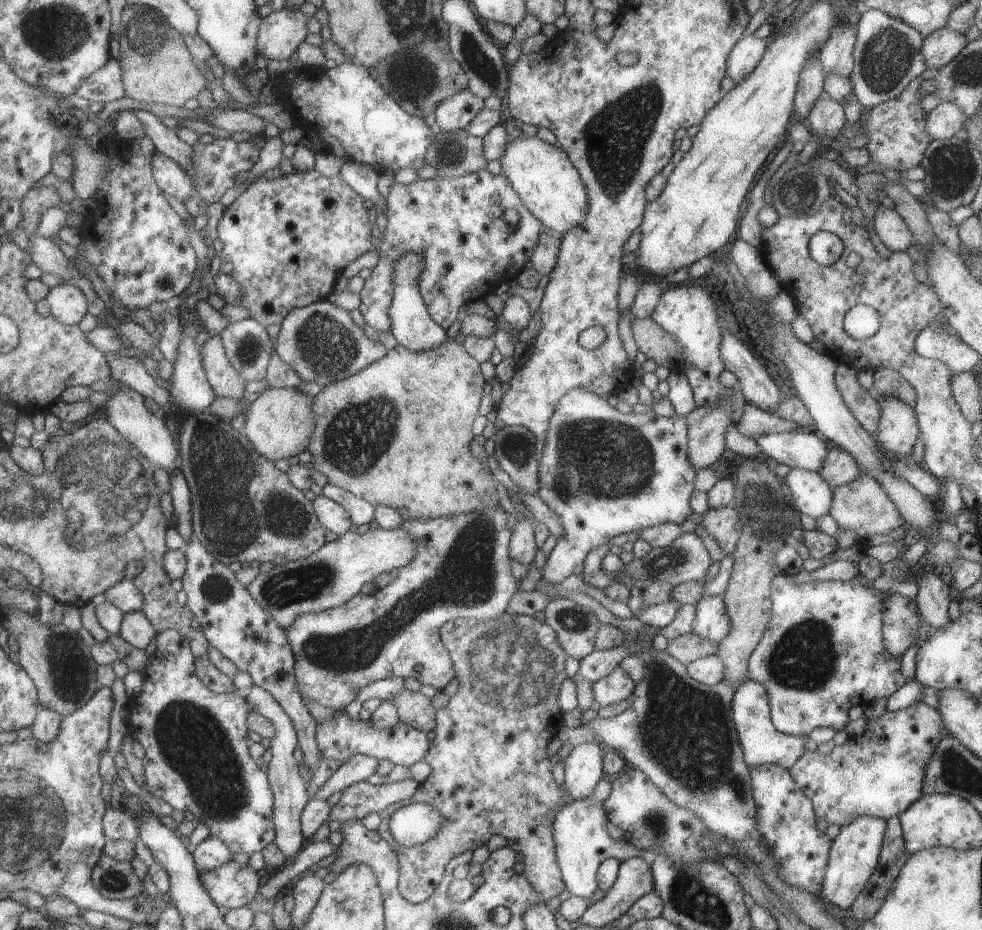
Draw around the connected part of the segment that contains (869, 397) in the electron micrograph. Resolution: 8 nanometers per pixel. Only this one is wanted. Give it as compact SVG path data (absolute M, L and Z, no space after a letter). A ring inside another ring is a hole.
M838 364L834 372L834 383L853 418L863 430L875 436L880 406L872 391L866 391L856 379L857 371L848 365Z

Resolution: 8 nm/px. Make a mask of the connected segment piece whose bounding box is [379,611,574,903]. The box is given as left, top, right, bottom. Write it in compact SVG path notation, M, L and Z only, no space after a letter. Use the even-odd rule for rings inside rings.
M507 611L504 615L494 619L461 618L449 621L447 624L444 624L444 627L441 629L441 638L444 640L446 647L451 653L451 662L456 665L456 679L458 680L459 689L455 695L450 697L447 706L445 706L444 709L437 711L437 726L432 733L432 747L425 758L427 765L430 765L433 768L431 774L420 785L419 790L408 800L408 802L397 802L397 804L393 804L393 806L389 806L389 808L383 810L383 824L381 824L381 830L379 830L381 836L392 845L400 856L401 894L413 903L425 902L435 894L437 887L441 884L441 880L445 876L449 862L453 860L453 856L457 856L457 854L461 854L461 852L467 852L467 850L477 850L477 848L486 845L493 836L501 835L506 838L507 845L510 848L513 848L516 852L523 853L525 870L523 874L532 882L533 888L535 888L543 898L553 903L555 902L556 897L567 889L558 862L556 833L555 830L553 830L553 824L555 824L555 816L557 816L563 808L567 808L574 799L565 788L561 789L561 786L555 782L553 772L551 772L551 770L553 770L553 762L551 762L551 756L549 756L549 752L547 752L547 746L549 746L549 742L557 736L557 733L563 726L563 722L565 722L563 719L564 710L560 703L560 690L562 689L562 684L565 682L565 679L569 676L569 672L567 672L567 660L569 654L563 648L555 630L553 630L553 628L551 628L551 626L549 626L549 624L541 617L520 615L511 613L510 611ZM420 802L428 802L435 806L435 808L441 811L448 820L442 831L434 839L430 839L429 842L422 845L408 847L401 844L400 841L395 838L395 835L390 829L390 820L396 810Z

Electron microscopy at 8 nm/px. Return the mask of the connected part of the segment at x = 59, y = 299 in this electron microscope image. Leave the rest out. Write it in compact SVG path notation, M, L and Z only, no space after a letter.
M69 283L55 285L48 294L51 314L66 325L77 325L87 314L85 292Z

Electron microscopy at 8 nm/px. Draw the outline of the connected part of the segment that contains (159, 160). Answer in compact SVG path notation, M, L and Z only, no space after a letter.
M155 149L152 165L156 181L167 195L177 197L181 202L189 197L199 199L192 178L176 160Z

